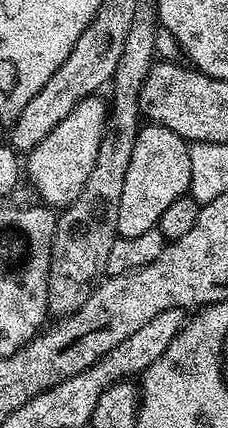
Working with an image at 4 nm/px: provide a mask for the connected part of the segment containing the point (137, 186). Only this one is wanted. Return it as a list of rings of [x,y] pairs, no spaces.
[[[144,124],[134,140],[130,168],[126,168],[126,184],[122,184],[122,200],[118,200],[116,233],[121,238],[142,236],[142,232],[157,229],[162,212],[174,200],[185,197],[191,184],[189,143],[170,128]]]

